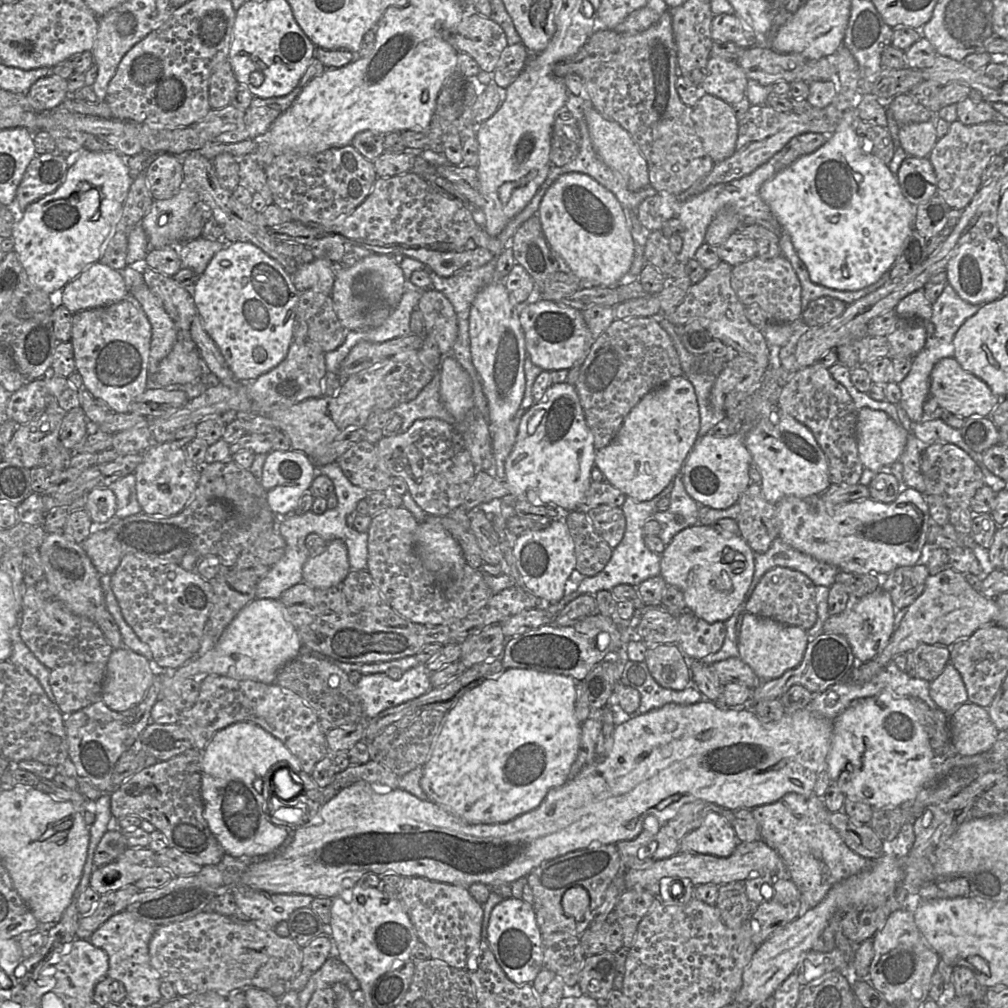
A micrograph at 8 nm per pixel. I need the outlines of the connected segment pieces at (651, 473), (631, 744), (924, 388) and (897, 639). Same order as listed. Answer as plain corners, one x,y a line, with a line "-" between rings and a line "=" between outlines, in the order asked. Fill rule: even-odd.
685,376
674,377
669,380
662,387
659,387
647,395
645,395
640,402
630,411
630,413
625,418
623,424
621,425
619,431
617,432
614,439
605,448
596,450
595,453
595,466
606,476
608,483
613,485
615,488
620,490
627,497
631,497
636,501
649,501
661,493
666,486
672,481
677,474
679,474
683,466
695,446
698,440
698,433
700,429
700,413
699,406
697,402
697,397
695,393
694,386
=
703,699
695,704
690,704
690,705
680,705
680,704
675,704
675,703
669,703
669,704
664,705
661,708
658,708
658,709
652,710
648,713
639,715
637,717
634,717
634,718
628,720
627,722
625,722
623,724
617,725
614,728
612,734
610,735
610,738
606,738
606,739
603,738
603,734
601,732
599,741
597,744
597,748
596,748
596,757
591,763
589,763
587,766
585,766
585,768
576,777
574,777
573,779
569,779
563,786
561,786
555,790
552,790
538,808
536,808
530,812
522,813
522,815
514,818
513,820
505,822
505,823
478,824
478,823
465,822
465,821
459,819
458,817
448,813
443,808
436,805
435,803
433,803
429,800
420,800
419,798
415,797
414,795
410,794
409,792
407,792
401,788
387,790
387,788
383,788
380,784
373,784
373,783
371,784
366,781
358,781
344,789
341,789
340,791
337,792
337,794
331,800
329,800
328,802
323,804
322,807
319,809
319,811
306,824
295,829
289,835
287,840
284,842
284,844
278,851
274,852
273,854
266,854
266,855
272,855
272,857
269,860
265,860
265,861
250,865
247,868
247,870
242,874
241,882
245,883
255,889
262,890
262,891
265,891
265,892
268,892
271,894
303,894
303,895
311,895
314,898
315,897
335,898
335,897
339,896
345,889
352,888
355,884
357,884
359,879
361,879
362,877
364,877
365,875
368,875
368,874
376,874
376,875
382,876
382,875
385,875
386,873
396,873
396,874
401,875
404,878
420,877
420,878
424,878
424,879
427,879
430,881
436,881
436,882
441,882
441,883
462,886
464,888
468,888
471,884
476,883
476,882
483,883
487,886
491,886
492,884
498,884
498,883
511,884
519,878
526,878
526,876
533,869
535,869
536,867
541,865
543,862
546,862
548,860
562,856
569,852
587,848
587,847
590,847
595,844
610,844
610,843
616,844
619,841
632,840
632,839
636,838
644,830
643,821
647,816
654,816
657,819
657,821
659,823
659,826
658,826
658,829
659,829
660,826
666,824
668,821
670,821
672,818
674,818
677,815
677,813
679,812
679,810
687,803
691,803
694,801
705,801
705,802
712,803
716,806
719,806
719,807
722,807
724,809
731,810
731,811
735,811
738,809
751,810
751,809
761,806
761,805
767,805
767,804
774,803
788,793
796,793
796,794
802,795
803,797
806,797
806,798
813,795
817,777
821,771
824,771
826,769
826,759
827,759
827,755
830,750
830,745
831,745
831,740
832,740
833,721
828,720
824,717
821,717
821,716
811,712
809,709
804,708
804,709
794,711
792,713
786,713
779,721
763,723
762,721
760,721
759,717
753,712
752,708
750,708
750,707
751,707
751,705
749,705
749,706
744,705
742,708
730,708
730,707
726,707
726,706
722,706
722,705
716,705
715,703
713,703
707,699
-
668,720
674,720
677,723
676,729
672,732
669,732
665,729
665,723
=
947,283
943,292
933,304
933,313
925,324
927,336
924,348
914,357
908,375
899,383
901,400
899,405
904,408
912,422
921,422
924,415
923,404
930,394
931,372
943,358
954,357
953,339
962,324
984,305
971,304
964,301
=
946,566
944,569
939,571
937,574
933,574
933,575
928,576
928,578
926,580
926,583
925,583
925,588
924,588
922,594
911,605
909,605
906,608
906,613
905,613
904,617
902,618
899,626
896,628
896,630
892,634
892,637
891,637
889,643
882,650
882,652
879,653
877,656
875,656
872,660
870,660
870,661
868,661
866,663
863,663
863,664
858,664
858,660
856,660
856,665
854,666
853,670
851,671
850,679
853,680
856,683
867,682
875,674
877,674
882,668
884,668
890,661
892,661
895,656
897,656
898,654
905,654
907,652
914,651
920,644
941,644
941,645
950,647
956,641
972,635
977,629
979,629
979,628
981,628
983,626
986,626
986,625
995,624
994,622
995,622
995,618
996,618
996,615
997,615
997,611
998,611
998,607
997,607
997,604
995,602
995,599
987,598
982,593
980,593
980,592
976,591
975,589
973,589
967,583
967,581
965,580
964,574
962,574
962,573
960,573
960,572

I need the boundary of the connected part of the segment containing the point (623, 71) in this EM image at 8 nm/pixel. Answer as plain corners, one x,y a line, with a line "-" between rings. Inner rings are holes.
670,11
648,29
635,33
620,33
619,52
603,64
595,76
584,81
582,94
606,119
618,123
631,136
647,161
650,185
657,192
680,194
697,180
706,176
714,162
705,151
691,118
692,108
685,105
676,90
679,77
677,46
674,39

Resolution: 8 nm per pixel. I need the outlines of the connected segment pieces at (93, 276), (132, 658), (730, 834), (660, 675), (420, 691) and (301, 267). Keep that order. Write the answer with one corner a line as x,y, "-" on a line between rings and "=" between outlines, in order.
99,261
88,266
63,288
61,304
76,314
118,303
127,295
121,274
=
127,646
114,649
106,664
101,699
111,710
124,712
141,702
154,677
144,656
=
708,813
701,825
679,842
679,852
730,856
738,845
734,828
717,813
=
659,644
648,648
644,662
662,687
680,691
691,685
689,660
677,644
=
424,664
406,670
398,680
391,679
386,673
362,675
355,687
362,705
364,717
371,719
388,708
398,706
427,693
432,688
430,674
=
314,259
310,263
298,264
297,270
290,275
291,280
299,293
314,290
331,296
335,276
331,271
333,262
327,259

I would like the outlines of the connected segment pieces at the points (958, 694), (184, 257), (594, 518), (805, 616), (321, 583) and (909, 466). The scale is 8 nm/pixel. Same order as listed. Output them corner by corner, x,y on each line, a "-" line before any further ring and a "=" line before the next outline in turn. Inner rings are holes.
948,663
940,675
930,683
929,693
938,709
946,714
952,713
968,701
963,680
951,663
=
201,237
183,243
178,247
182,268
190,269
197,275
201,275
213,256
231,243
233,242
226,240
225,242
217,242
=
599,505
587,513
596,533
614,549
622,540
626,528
621,507
=
774,567
767,571
746,601
746,612
769,618
781,624
799,626
805,631
817,621
816,586
803,573
786,568
=
334,539
323,553
309,557
302,570
303,582
317,589
327,589
341,583
351,571
345,543
=
909,434
905,449
899,459
903,465
904,484
924,495
926,494
926,487
921,472
921,456
927,447
914,434

